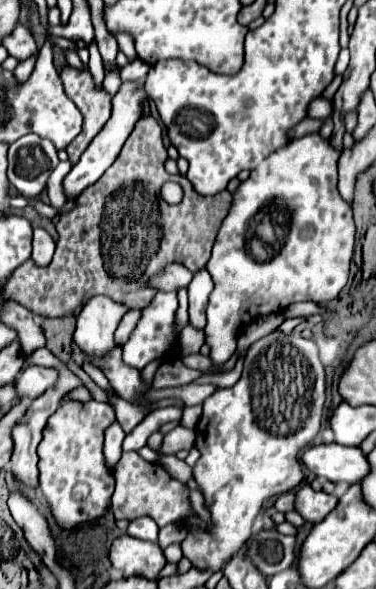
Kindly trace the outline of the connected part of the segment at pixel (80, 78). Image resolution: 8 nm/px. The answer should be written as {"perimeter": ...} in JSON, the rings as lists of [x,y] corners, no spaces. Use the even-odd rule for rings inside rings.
{"perimeter":[[[68,66],[60,72],[60,76],[68,98],[78,106],[84,116],[82,132],[66,148],[70,162],[76,164],[76,140],[88,140],[88,130],[92,130],[92,124],[104,124],[104,116],[110,116],[110,96],[106,94],[106,90],[98,90],[94,86],[88,70],[78,72]]]}

